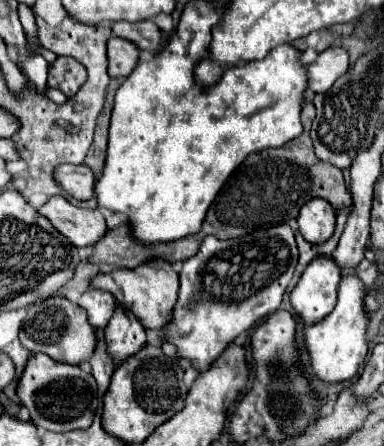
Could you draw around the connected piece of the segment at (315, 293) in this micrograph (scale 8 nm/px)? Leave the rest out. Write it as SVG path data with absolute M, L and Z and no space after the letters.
M316 256L304 270L298 286L290 292L294 312L310 326L328 316L336 306L336 292L342 278L340 266L332 256Z

